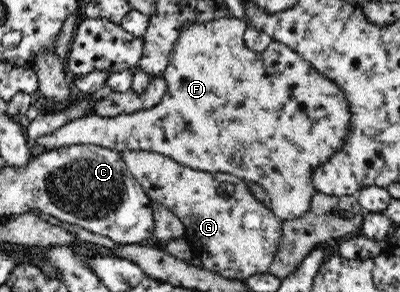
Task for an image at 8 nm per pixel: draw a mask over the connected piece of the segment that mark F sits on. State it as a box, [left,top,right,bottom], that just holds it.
[38,17,353,220]

